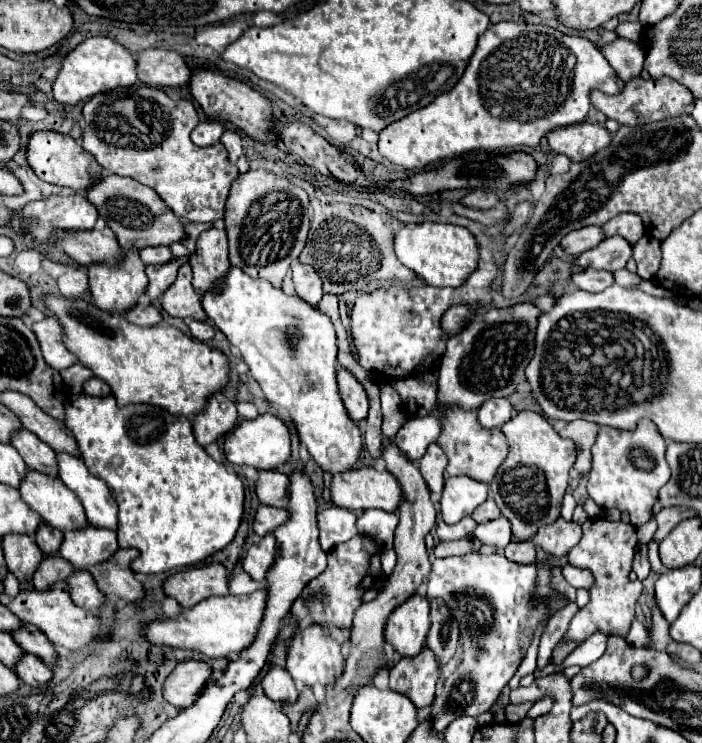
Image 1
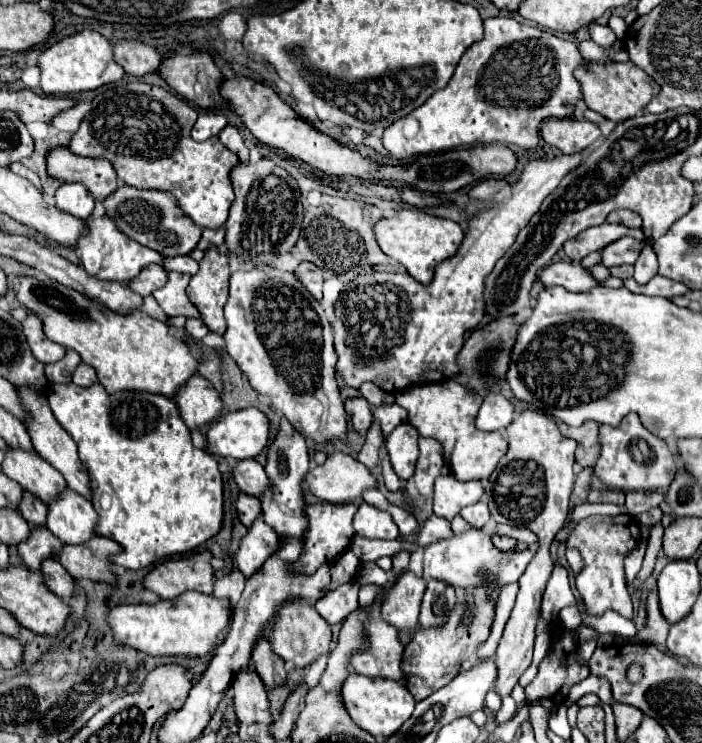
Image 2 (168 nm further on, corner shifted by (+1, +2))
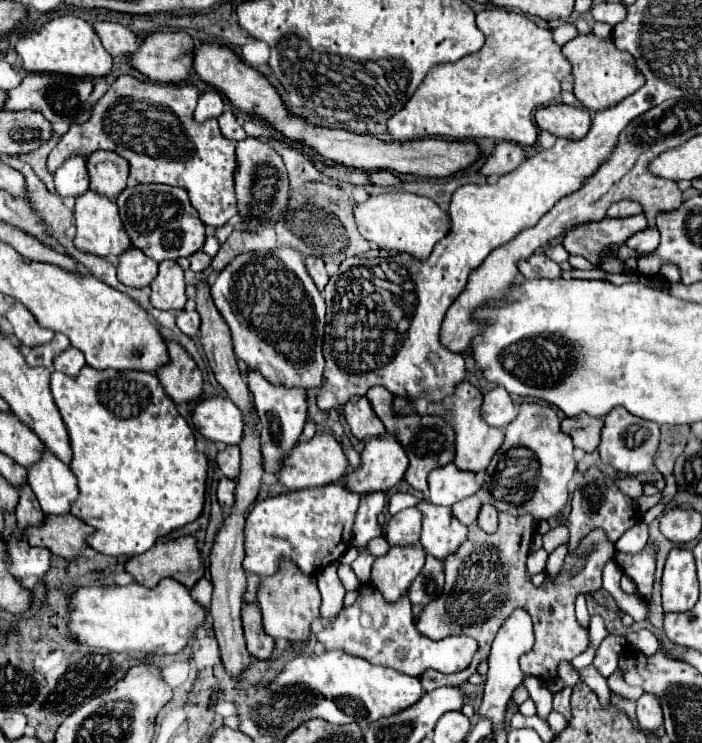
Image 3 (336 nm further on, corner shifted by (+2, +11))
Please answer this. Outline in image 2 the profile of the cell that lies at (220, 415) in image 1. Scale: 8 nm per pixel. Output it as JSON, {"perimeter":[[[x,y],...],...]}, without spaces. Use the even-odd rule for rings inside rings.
{"perimeter":[[[193,376],[183,390],[175,394],[175,402],[181,410],[181,418],[191,430],[199,430],[213,422],[223,408],[219,392],[203,376]]]}

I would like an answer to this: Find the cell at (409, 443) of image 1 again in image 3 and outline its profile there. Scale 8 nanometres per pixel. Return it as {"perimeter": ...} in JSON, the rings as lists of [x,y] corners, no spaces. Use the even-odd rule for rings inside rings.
{"perimeter":[[[386,433],[384,437],[376,437],[366,443],[366,447],[360,455],[360,467],[344,477],[344,481],[346,481],[344,485],[346,485],[346,489],[350,489],[352,493],[358,493],[358,495],[376,493],[376,491],[388,493],[404,477],[406,469],[408,469],[408,457],[402,449],[402,445],[390,433]]]}

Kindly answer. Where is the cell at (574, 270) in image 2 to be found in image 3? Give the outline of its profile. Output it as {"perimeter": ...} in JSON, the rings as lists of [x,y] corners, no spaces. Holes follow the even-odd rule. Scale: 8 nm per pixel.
{"perimeter":[[[542,251],[530,255],[524,261],[518,261],[518,271],[526,277],[526,279],[558,279],[560,277],[560,267],[550,261]]]}

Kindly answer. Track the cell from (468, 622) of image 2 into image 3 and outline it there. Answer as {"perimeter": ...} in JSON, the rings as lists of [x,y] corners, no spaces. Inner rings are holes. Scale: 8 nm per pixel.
{"perimeter":[[[500,513],[498,529],[494,533],[482,531],[476,523],[468,525],[468,537],[458,547],[458,553],[452,553],[450,557],[446,557],[444,561],[446,583],[444,583],[442,597],[430,601],[430,605],[424,607],[424,611],[416,621],[416,627],[422,635],[430,639],[442,639],[452,633],[470,635],[480,643],[480,649],[476,651],[472,665],[464,671],[458,671],[454,675],[444,675],[438,671],[422,673],[420,681],[426,691],[432,691],[444,685],[450,685],[450,687],[462,685],[472,673],[476,673],[478,663],[488,659],[488,649],[498,629],[504,625],[506,617],[510,617],[512,609],[524,609],[534,623],[534,647],[528,651],[528,655],[520,657],[522,671],[534,677],[542,677],[542,681],[552,681],[558,677],[556,667],[560,661],[572,661],[576,655],[588,649],[590,633],[578,623],[574,615],[574,601],[578,595],[596,593],[602,587],[602,569],[616,551],[614,543],[606,537],[603,529],[594,529],[582,540],[575,553],[567,554],[563,566],[566,568],[553,581],[550,577],[546,577],[542,587],[534,587],[526,569],[526,557],[528,557],[530,541],[534,533],[536,533],[536,521],[532,517],[514,517],[510,513]],[[582,551],[584,553],[589,551],[588,563],[582,569],[582,573],[570,576],[568,573],[570,567],[578,563],[578,559],[572,558],[580,558]],[[446,601],[452,601],[454,605],[454,627],[446,611]]]}

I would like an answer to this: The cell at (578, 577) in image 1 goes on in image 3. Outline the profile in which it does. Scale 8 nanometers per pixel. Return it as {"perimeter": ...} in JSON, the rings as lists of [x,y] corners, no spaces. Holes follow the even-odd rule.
{"perimeter":[[[558,525],[542,535],[542,547],[548,553],[552,553],[552,549],[556,549],[560,543],[568,543],[568,529],[564,525]]]}

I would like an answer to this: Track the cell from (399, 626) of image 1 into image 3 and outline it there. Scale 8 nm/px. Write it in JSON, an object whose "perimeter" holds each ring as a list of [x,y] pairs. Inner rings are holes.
{"perimeter":[[[420,545],[390,547],[390,551],[374,561],[372,585],[388,599],[396,601],[408,593],[410,583],[424,565],[426,551]]]}

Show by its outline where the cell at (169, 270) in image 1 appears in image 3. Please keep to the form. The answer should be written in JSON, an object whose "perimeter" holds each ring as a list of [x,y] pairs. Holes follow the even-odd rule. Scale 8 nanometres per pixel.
{"perimeter":[[[130,247],[118,259],[118,281],[128,287],[148,287],[158,273],[158,263],[146,257],[140,249]]]}

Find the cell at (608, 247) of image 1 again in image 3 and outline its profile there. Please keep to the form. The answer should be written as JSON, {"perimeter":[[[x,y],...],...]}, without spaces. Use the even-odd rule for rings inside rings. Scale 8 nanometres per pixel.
{"perimeter":[[[648,227],[636,235],[632,235],[628,241],[626,241],[628,247],[636,249],[638,253],[652,253],[658,245],[660,245],[660,233],[656,227]]]}

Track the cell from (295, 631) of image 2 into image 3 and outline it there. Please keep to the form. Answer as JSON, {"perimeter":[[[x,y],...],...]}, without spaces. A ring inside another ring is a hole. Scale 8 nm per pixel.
{"perimeter":[[[282,561],[282,569],[274,577],[266,577],[258,587],[258,605],[264,611],[264,631],[270,637],[284,637],[291,643],[306,643],[310,625],[314,619],[320,617],[320,593],[316,587],[314,575],[298,573],[292,561]]]}

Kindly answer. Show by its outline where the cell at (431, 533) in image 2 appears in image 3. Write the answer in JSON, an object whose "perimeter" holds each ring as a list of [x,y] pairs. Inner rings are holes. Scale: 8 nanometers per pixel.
{"perimeter":[[[416,507],[396,513],[384,527],[384,537],[390,545],[416,545],[420,537],[422,515]]]}

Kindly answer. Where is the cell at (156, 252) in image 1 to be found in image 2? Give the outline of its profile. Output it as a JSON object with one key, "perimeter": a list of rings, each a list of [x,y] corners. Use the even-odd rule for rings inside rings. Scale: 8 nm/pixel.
{"perimeter":[[[175,256],[175,258],[163,258],[163,268],[165,270],[175,270],[175,272],[185,272],[185,274],[195,274],[199,270],[199,264],[191,256]]]}

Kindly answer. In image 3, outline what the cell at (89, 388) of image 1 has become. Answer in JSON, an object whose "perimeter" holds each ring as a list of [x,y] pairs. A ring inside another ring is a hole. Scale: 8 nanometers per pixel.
{"perimeter":[[[74,347],[62,351],[58,357],[54,357],[54,371],[62,371],[70,377],[76,377],[84,365],[86,365],[84,355]]]}

